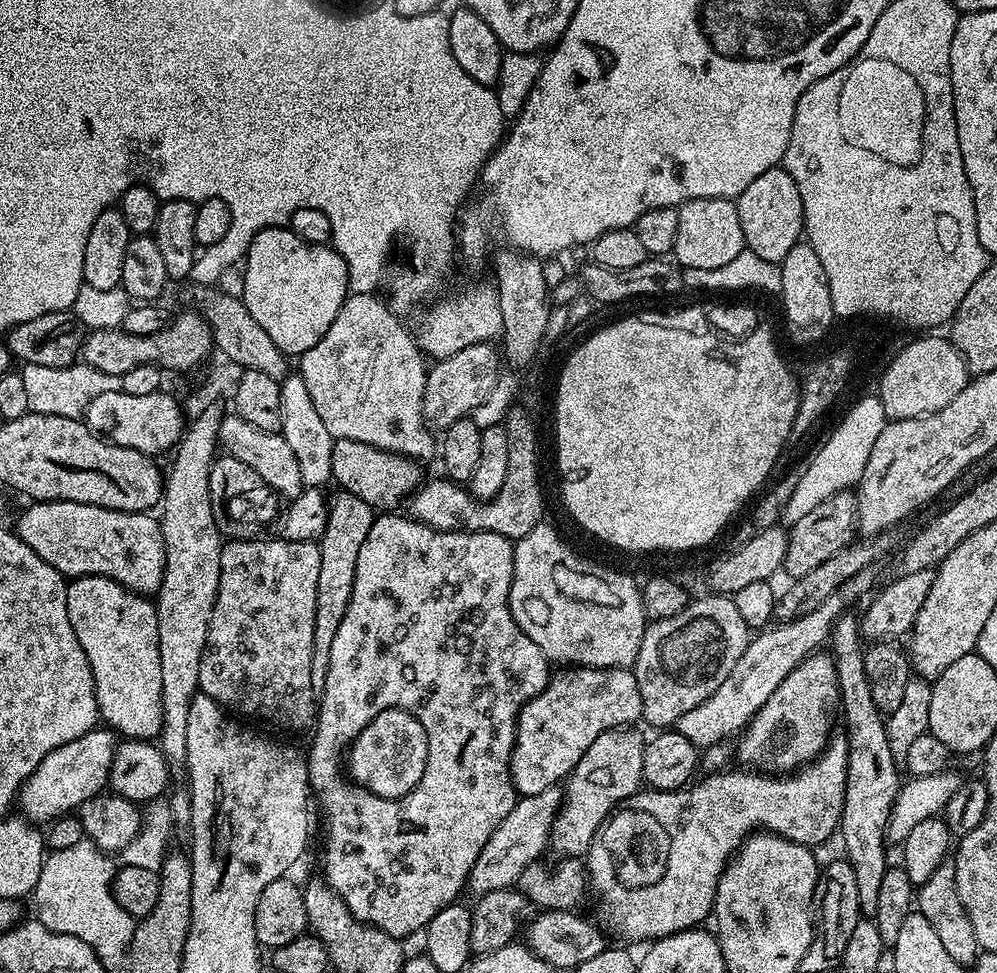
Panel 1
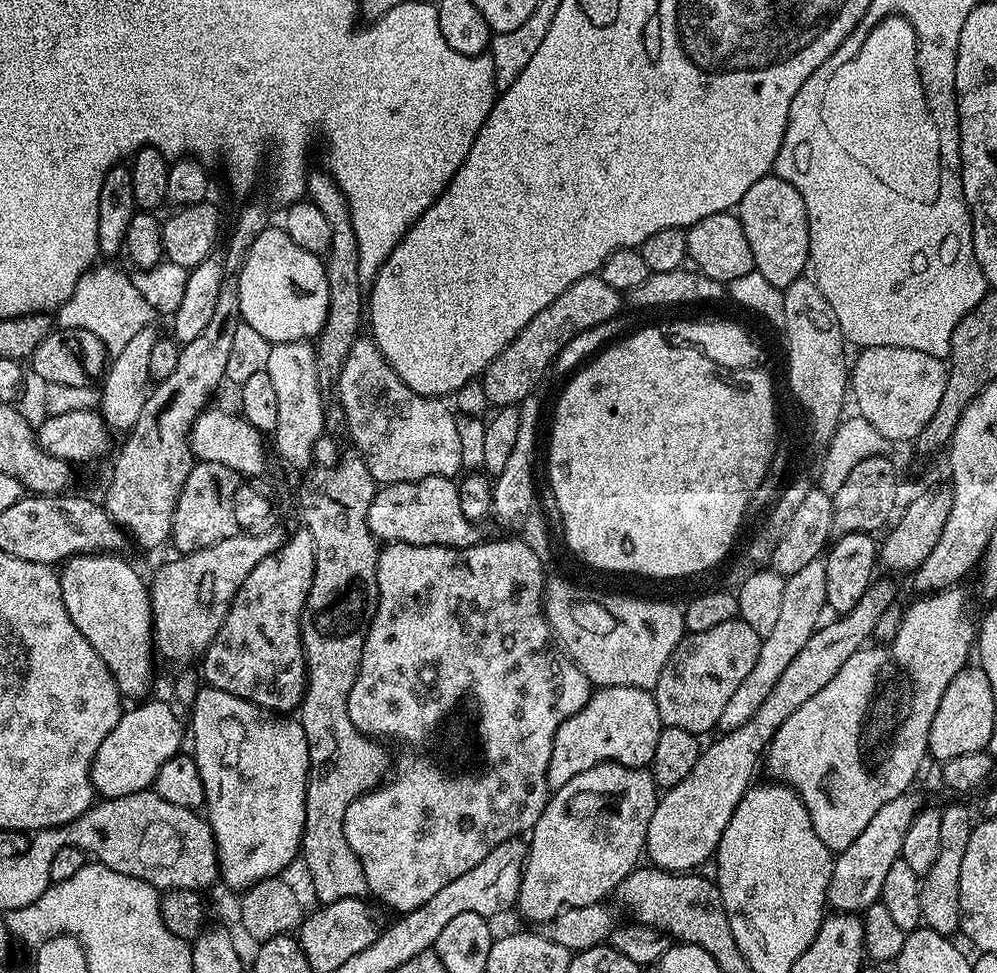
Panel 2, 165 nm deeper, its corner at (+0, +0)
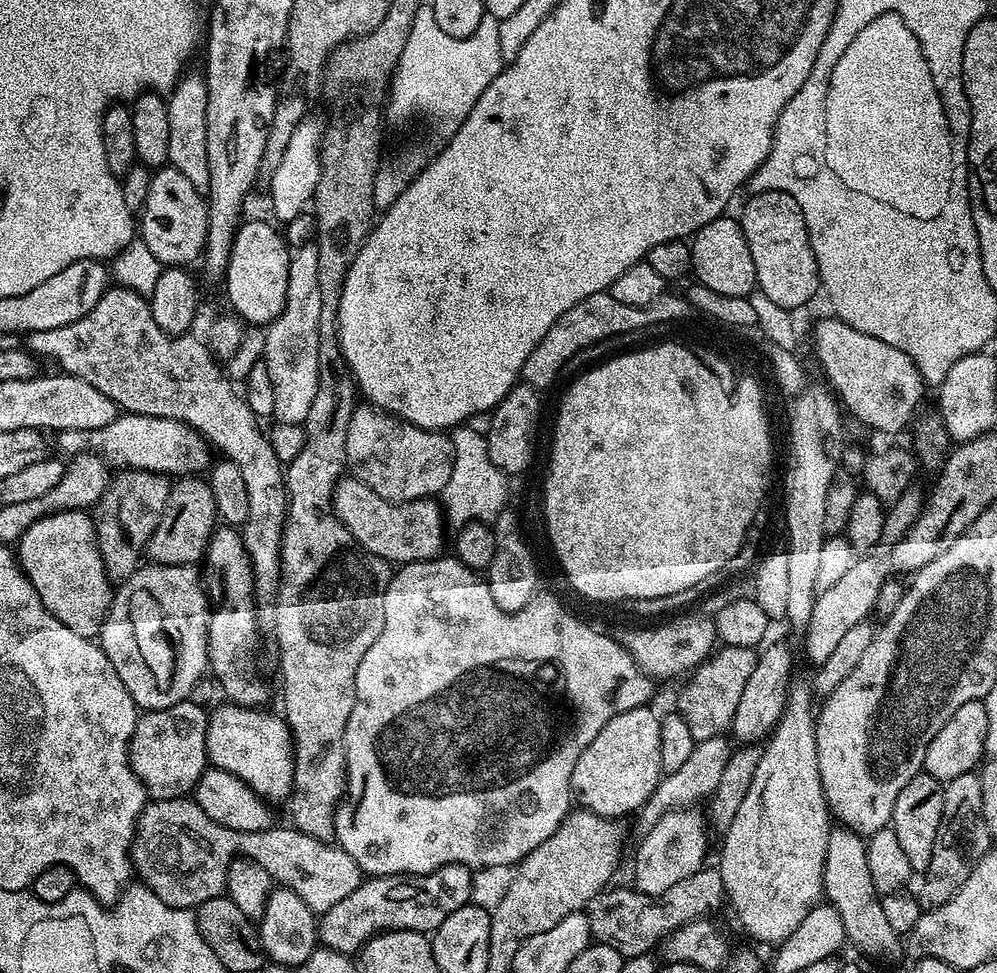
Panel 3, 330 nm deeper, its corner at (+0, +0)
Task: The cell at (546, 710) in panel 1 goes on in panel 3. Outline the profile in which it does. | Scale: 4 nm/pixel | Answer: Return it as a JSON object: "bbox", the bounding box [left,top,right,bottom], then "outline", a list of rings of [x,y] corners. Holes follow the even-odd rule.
{"bbox":[572,706,662,818],"outline":[[[645,706],[626,710],[610,718],[598,738],[582,750],[582,758],[578,758],[572,775],[572,795],[581,809],[599,816],[625,818],[631,812],[632,815],[639,813],[654,794],[662,779],[658,758],[660,716],[650,709]]]}

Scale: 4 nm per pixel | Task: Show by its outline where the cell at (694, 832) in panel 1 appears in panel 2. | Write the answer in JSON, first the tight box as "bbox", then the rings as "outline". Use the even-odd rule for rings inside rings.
{"bbox":[766,586,978,854],"outline":[[[960,586],[944,588],[940,592],[924,594],[916,598],[920,600],[914,601],[909,608],[903,609],[902,626],[898,626],[898,634],[892,640],[887,641],[883,646],[876,646],[880,648],[865,646],[854,654],[850,654],[850,658],[846,658],[846,663],[842,665],[842,670],[838,670],[838,674],[834,674],[834,678],[830,678],[830,682],[826,682],[826,686],[822,686],[822,690],[818,690],[818,694],[814,694],[814,698],[802,702],[802,706],[798,706],[798,710],[794,710],[794,714],[790,714],[790,718],[786,718],[786,722],[782,722],[782,726],[778,726],[774,738],[768,743],[766,764],[768,760],[768,772],[772,775],[769,777],[773,781],[786,784],[795,790],[796,795],[800,797],[810,814],[814,834],[818,834],[818,838],[822,838],[822,842],[833,854],[839,854],[842,850],[846,850],[846,846],[850,846],[850,842],[854,842],[854,838],[858,838],[858,834],[862,834],[862,830],[866,830],[870,818],[874,818],[874,814],[878,814],[878,810],[882,810],[882,806],[886,806],[886,802],[905,795],[911,789],[908,787],[916,780],[916,771],[923,766],[924,760],[926,761],[930,722],[934,722],[934,714],[938,714],[938,702],[942,702],[942,694],[946,694],[950,682],[954,682],[956,675],[963,668],[969,667],[968,655],[971,652],[973,655],[974,645],[978,640],[978,624],[975,619],[972,621],[972,612],[968,609],[968,596],[962,589],[963,587]]]}

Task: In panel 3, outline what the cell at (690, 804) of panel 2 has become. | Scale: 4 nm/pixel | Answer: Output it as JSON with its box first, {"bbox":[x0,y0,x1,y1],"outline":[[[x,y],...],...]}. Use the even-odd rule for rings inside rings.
{"bbox":[636,807,710,895],"outline":[[[695,807],[668,812],[653,828],[647,829],[644,838],[636,848],[636,881],[637,892],[647,895],[660,895],[670,889],[674,883],[687,878],[705,867],[708,856],[708,832],[710,825],[703,815],[696,813]]]}

